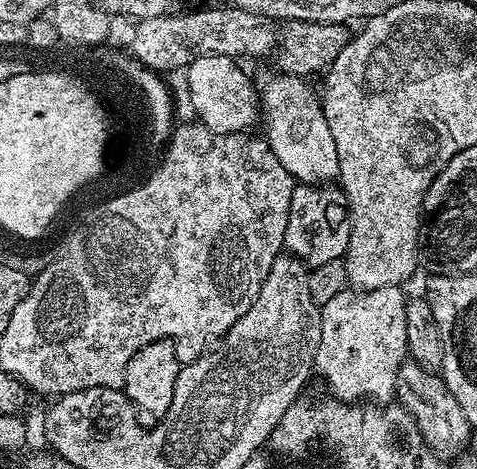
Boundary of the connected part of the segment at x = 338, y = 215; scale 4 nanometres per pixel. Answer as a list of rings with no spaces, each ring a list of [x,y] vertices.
[[[296,184],[292,187],[290,196],[290,216],[286,220],[286,236],[284,237],[284,250],[293,258],[303,262],[305,267],[316,269],[322,264],[339,262],[348,253],[348,241],[352,231],[352,222],[348,219],[348,203],[344,201],[343,190],[335,185],[321,184],[319,186],[306,186]]]

